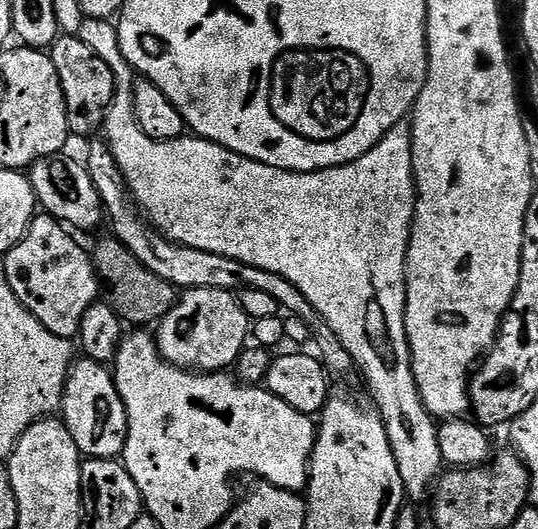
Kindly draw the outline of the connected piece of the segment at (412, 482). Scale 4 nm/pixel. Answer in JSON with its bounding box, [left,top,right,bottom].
[78,18,445,501]

